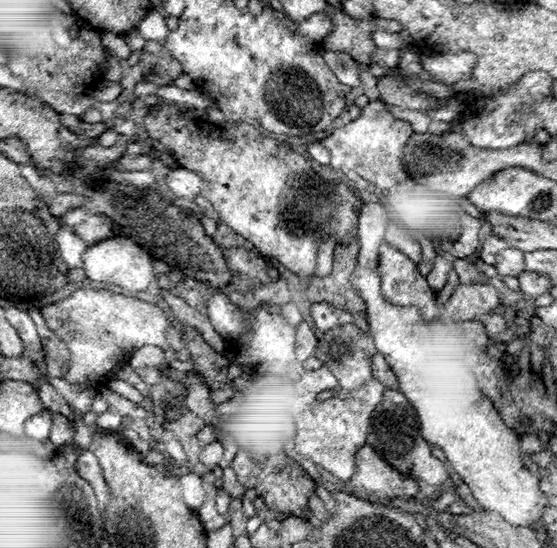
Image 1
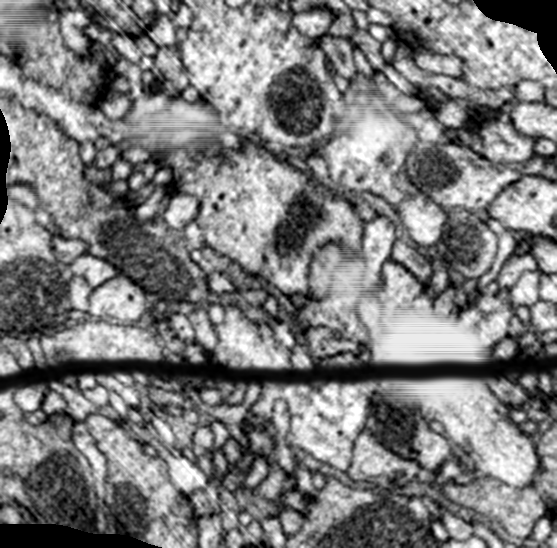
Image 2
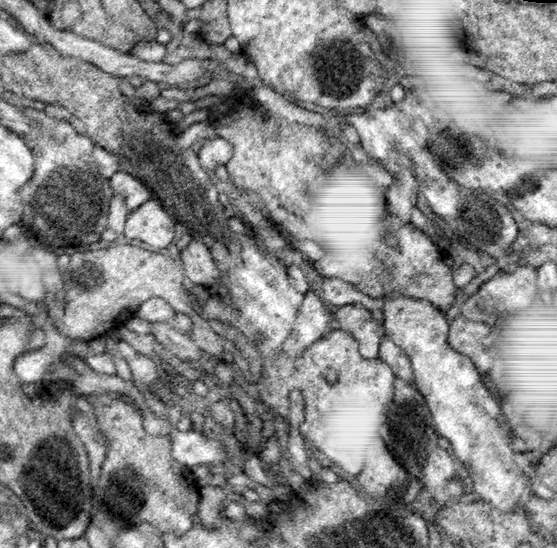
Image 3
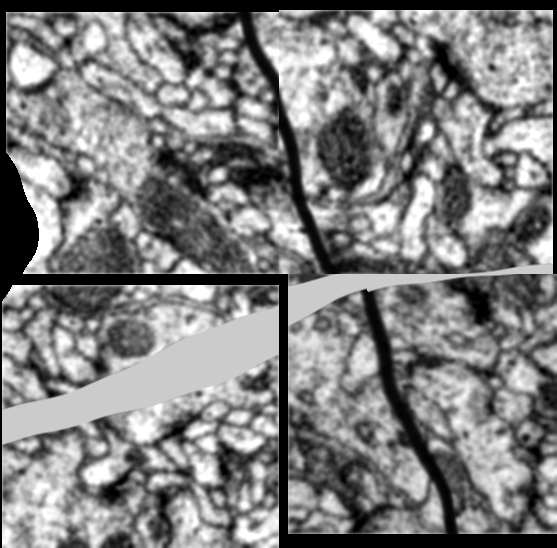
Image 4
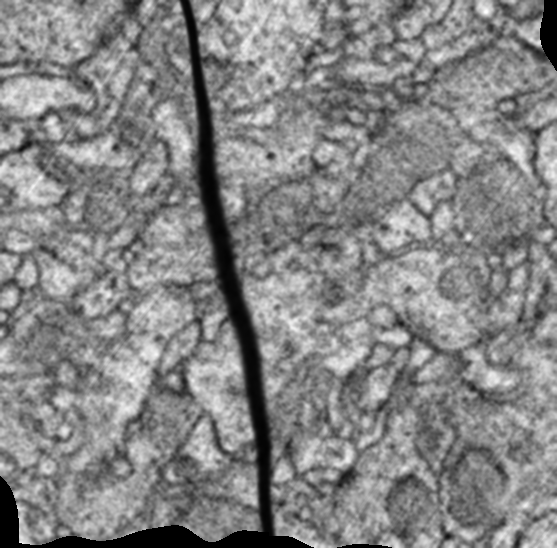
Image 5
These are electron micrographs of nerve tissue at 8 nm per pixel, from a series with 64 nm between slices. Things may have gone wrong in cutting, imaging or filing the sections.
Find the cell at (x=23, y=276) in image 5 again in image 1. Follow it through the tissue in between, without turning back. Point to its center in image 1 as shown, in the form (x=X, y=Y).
(x=510, y=263)

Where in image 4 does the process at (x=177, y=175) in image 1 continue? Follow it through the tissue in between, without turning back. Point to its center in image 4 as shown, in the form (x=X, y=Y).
(x=249, y=220)

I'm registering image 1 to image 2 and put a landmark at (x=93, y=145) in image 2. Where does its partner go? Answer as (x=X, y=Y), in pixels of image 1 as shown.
(x=81, y=120)

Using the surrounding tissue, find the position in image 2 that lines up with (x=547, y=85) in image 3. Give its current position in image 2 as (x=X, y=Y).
(x=511, y=88)

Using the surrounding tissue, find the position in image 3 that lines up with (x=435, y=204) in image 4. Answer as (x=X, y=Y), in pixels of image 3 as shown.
(x=428, y=146)

